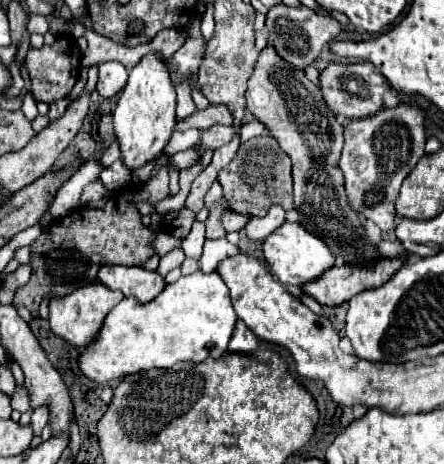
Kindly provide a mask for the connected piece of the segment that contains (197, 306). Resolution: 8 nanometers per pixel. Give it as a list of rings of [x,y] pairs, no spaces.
[[[194,272],[168,284],[164,292],[148,304],[124,298],[110,314],[96,338],[80,356],[80,370],[94,382],[108,382],[148,368],[170,368],[176,362],[202,362],[208,356],[220,358],[228,352],[228,342],[236,328],[236,312],[228,286],[218,272]]]

